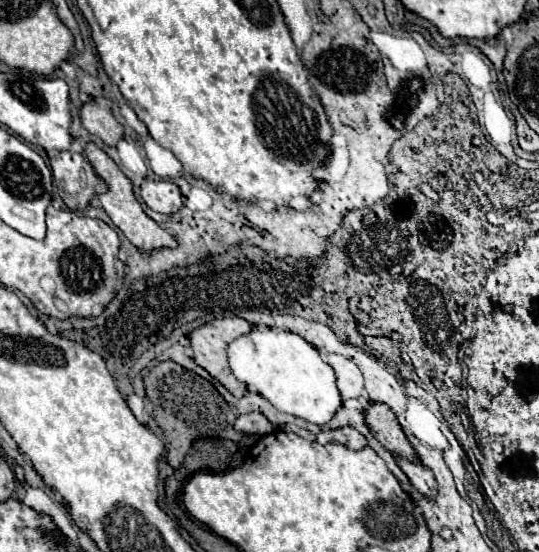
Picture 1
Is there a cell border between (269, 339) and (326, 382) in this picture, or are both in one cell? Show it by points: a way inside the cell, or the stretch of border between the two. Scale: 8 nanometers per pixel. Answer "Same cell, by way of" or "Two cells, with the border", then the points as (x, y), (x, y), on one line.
Same cell, by way of (295, 370)

